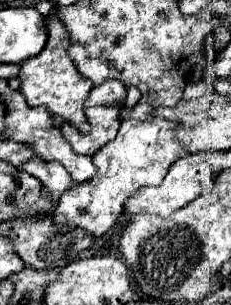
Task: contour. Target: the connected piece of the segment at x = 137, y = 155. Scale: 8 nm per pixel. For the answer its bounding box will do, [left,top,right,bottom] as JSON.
[54,118,186,238]

